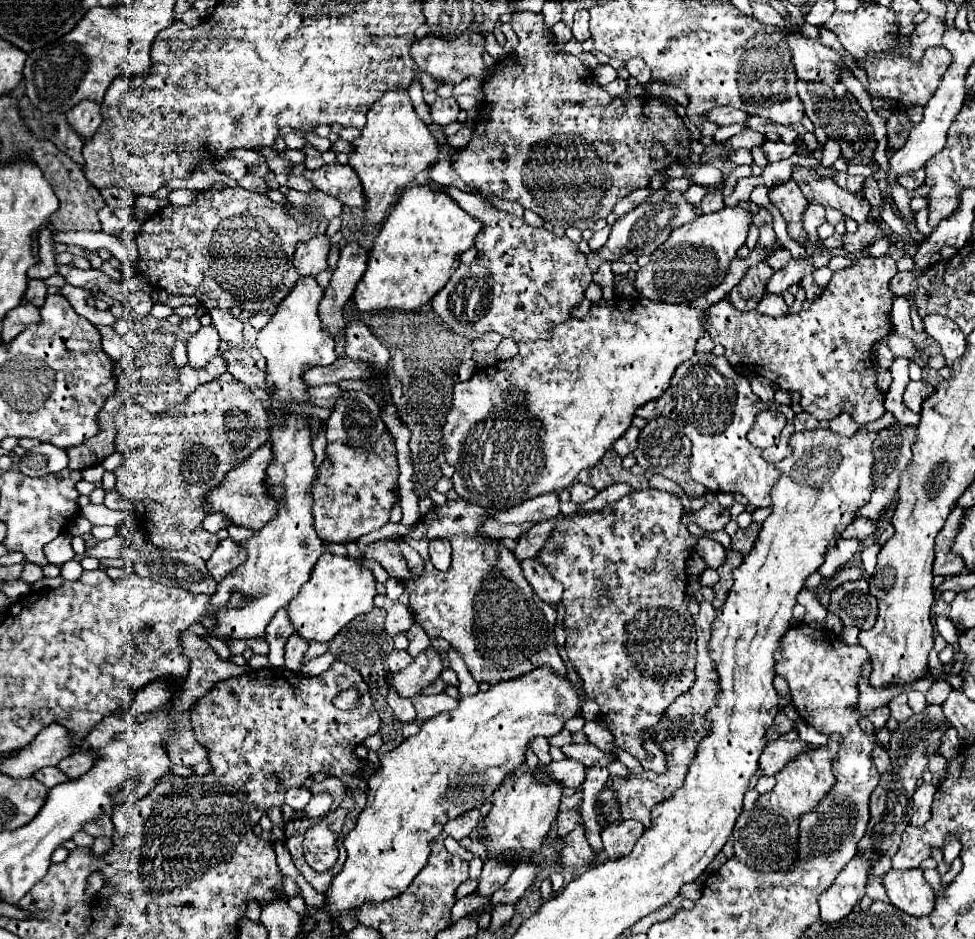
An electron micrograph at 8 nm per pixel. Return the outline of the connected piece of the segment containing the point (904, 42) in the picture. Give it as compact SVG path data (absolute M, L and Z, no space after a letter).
M893 34L893 48L883 50L883 52L869 52L863 60L857 60L857 68L861 68L867 74L867 84L869 84L869 94L887 100L891 106L915 106L921 104L925 106L929 102L929 98L933 96L933 92L939 88L939 82L943 78L943 74L947 72L947 68L953 62L953 54L945 52L943 46L933 46L927 48L921 56L919 62L915 62L909 56L909 48L911 42L905 36L897 36Z

